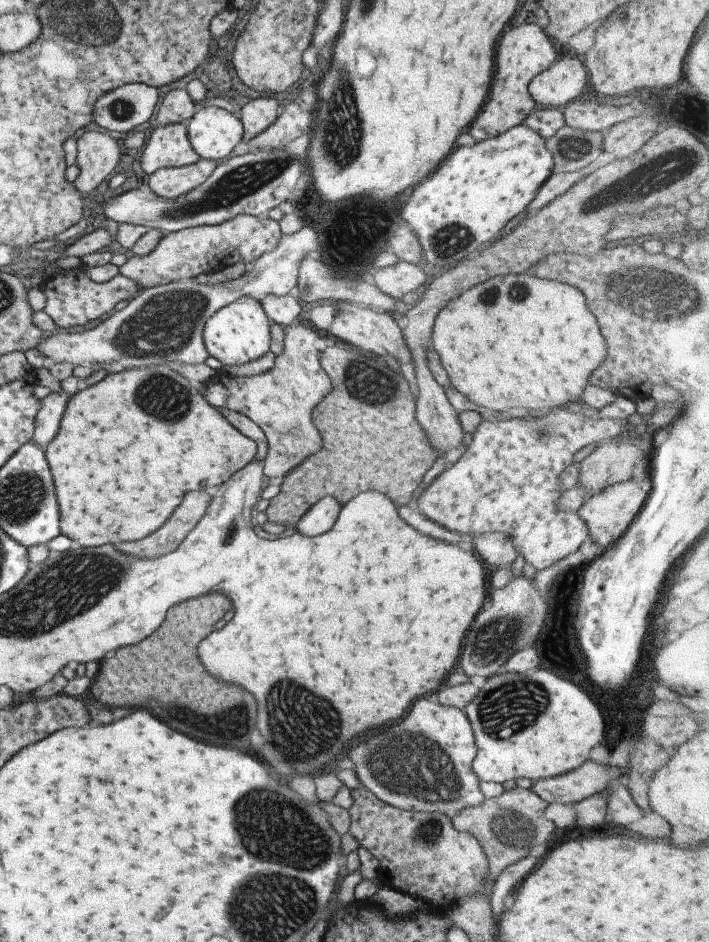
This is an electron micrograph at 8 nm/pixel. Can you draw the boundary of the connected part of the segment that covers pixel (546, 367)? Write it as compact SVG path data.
M524 273L490 278L490 280L478 284L478 286L473 286L470 290L466 290L466 292L457 296L454 300L451 300L446 305L446 308L443 308L442 312L437 314L435 318L431 342L434 350L439 355L442 366L446 370L453 388L456 388L458 392L477 406L489 408L492 414L496 412L506 413L506 410L514 410L514 408L525 408L529 413L536 415L552 410L554 407L560 408L565 405L574 407L580 396L582 396L584 388L589 385L588 379L590 375L602 364L607 355L607 344L604 342L604 338L602 338L598 322L596 322L594 314L590 312L584 294L578 288L574 288L570 284L558 282L558 280L546 280Z

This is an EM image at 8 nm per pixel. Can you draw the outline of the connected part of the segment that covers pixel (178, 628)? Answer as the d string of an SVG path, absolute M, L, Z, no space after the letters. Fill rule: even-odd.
M222 592L206 594L200 598L176 604L174 608L168 610L162 626L152 636L142 640L142 644L136 646L132 652L120 648L118 652L114 652L114 656L105 656L92 680L93 684L89 688L87 696L94 697L100 704L113 710L122 707L138 708L138 706L144 706L154 716L158 716L166 724L170 724L170 728L176 728L192 738L208 740L214 744L226 744L228 748L240 748L240 750L248 752L250 740L252 740L250 734L254 732L254 720L256 720L256 710L258 710L254 696L250 696L250 692L246 692L240 686L224 684L224 682L216 680L214 676L210 676L206 672L206 668L202 666L198 652L196 652L198 642L210 634L212 626L216 626L218 620L224 618L228 608L230 608L228 596Z

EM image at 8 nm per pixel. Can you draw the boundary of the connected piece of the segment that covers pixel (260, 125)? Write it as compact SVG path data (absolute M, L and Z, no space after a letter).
M270 97L252 98L242 108L243 141L248 143L254 136L264 132L278 118L278 102Z

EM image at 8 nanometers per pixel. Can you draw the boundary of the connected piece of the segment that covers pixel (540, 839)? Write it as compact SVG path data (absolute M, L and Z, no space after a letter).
M517 787L505 790L501 796L484 800L480 806L458 812L451 818L451 824L458 831L471 834L482 843L484 854L488 856L488 880L493 884L506 867L526 858L535 846L548 842L552 822L544 817L547 807L548 802L540 796L531 790Z

